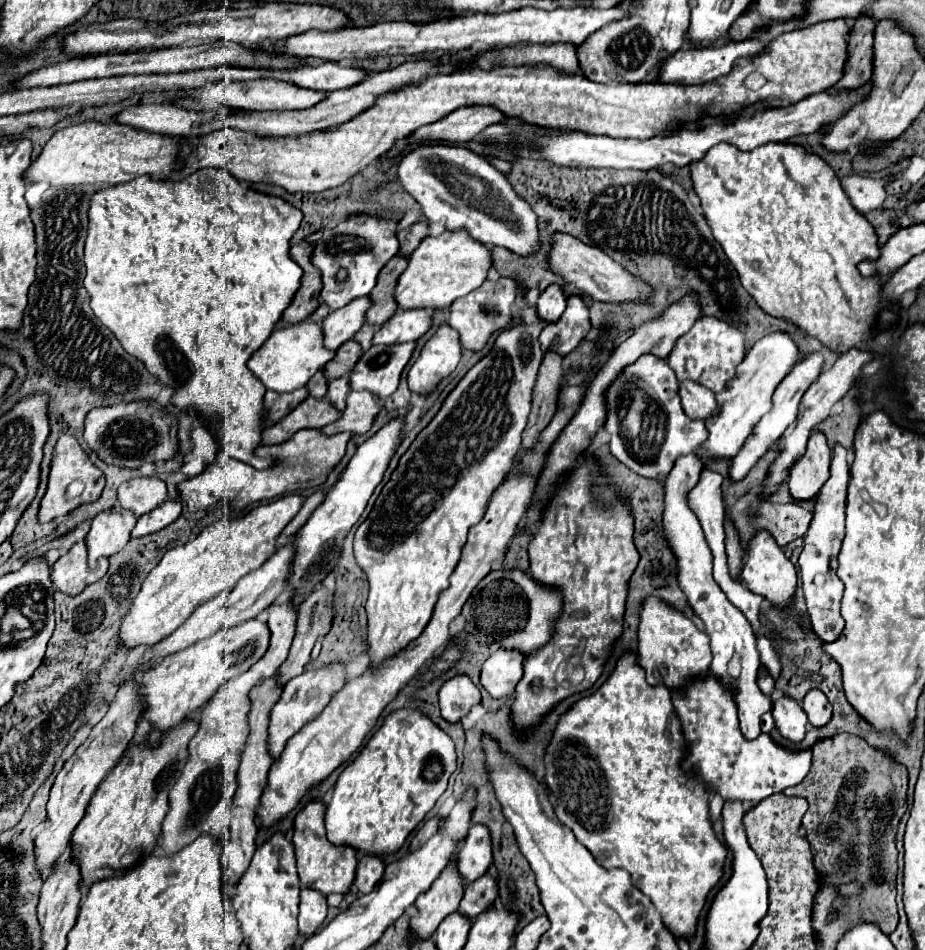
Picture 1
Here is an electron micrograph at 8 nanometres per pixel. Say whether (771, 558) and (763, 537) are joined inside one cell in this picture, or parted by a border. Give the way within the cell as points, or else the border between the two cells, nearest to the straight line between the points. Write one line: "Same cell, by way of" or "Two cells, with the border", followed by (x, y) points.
Same cell, by way of (761, 544)

